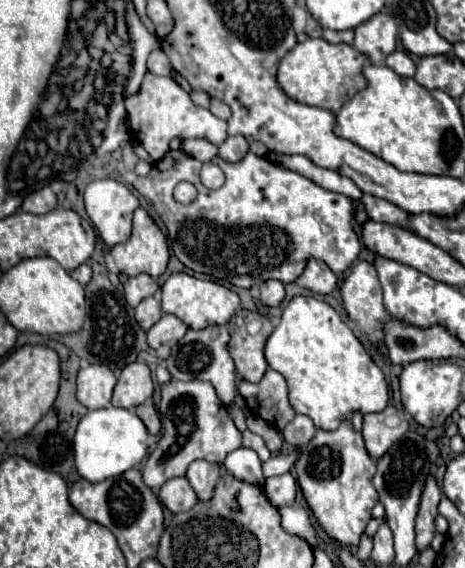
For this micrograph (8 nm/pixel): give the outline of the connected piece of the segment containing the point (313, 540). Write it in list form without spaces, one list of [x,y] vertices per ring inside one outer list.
[[[290,505],[290,507],[276,507],[276,509],[278,509],[278,513],[280,513],[280,523],[282,523],[282,529],[284,529],[286,533],[304,539],[312,549],[326,545],[326,543],[318,537],[314,525],[310,523],[308,513],[306,513],[302,507]]]

